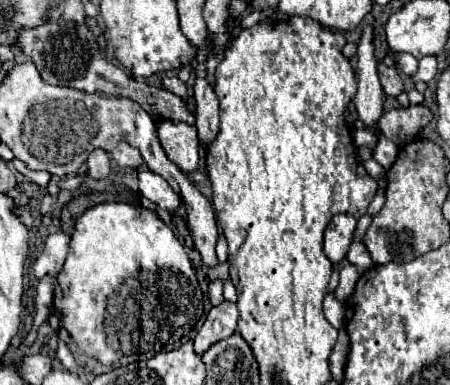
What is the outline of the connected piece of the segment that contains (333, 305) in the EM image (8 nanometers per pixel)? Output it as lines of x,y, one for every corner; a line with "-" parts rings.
329,293
329,295
325,297
325,301
323,301
323,311
325,311
327,321
329,321
335,329
341,329
341,327
343,327
343,317
345,317
345,313
343,313
343,303
337,301
331,293

